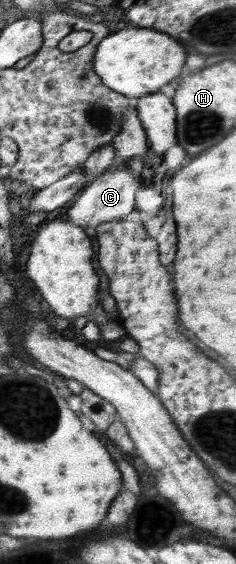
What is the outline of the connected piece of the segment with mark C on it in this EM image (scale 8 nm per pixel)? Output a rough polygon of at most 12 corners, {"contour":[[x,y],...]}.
{"contour":[[106,170],[82,189],[68,221],[82,228],[124,219],[142,176]]}

